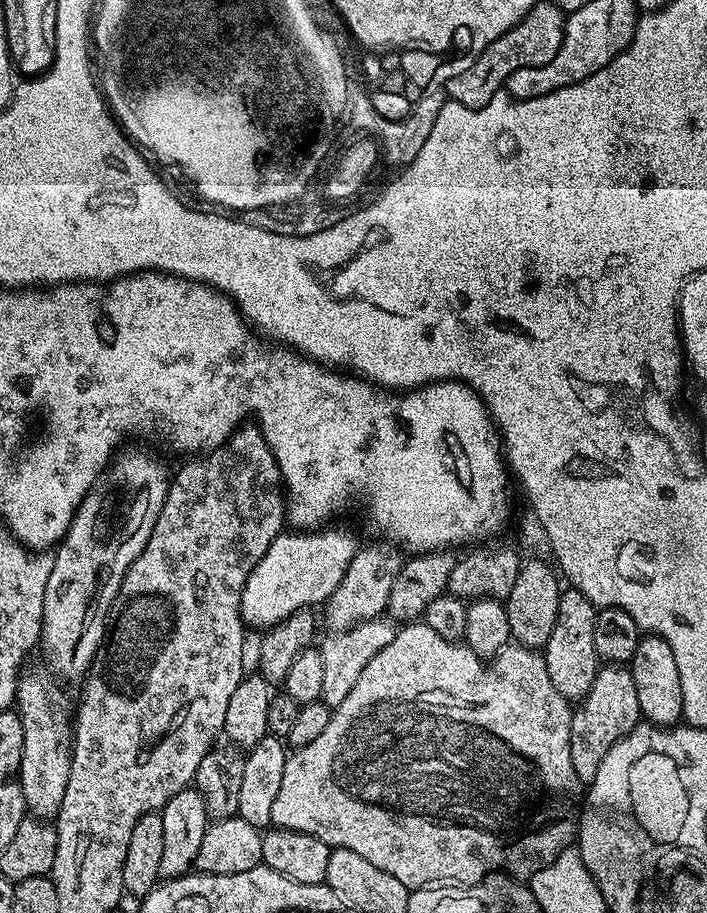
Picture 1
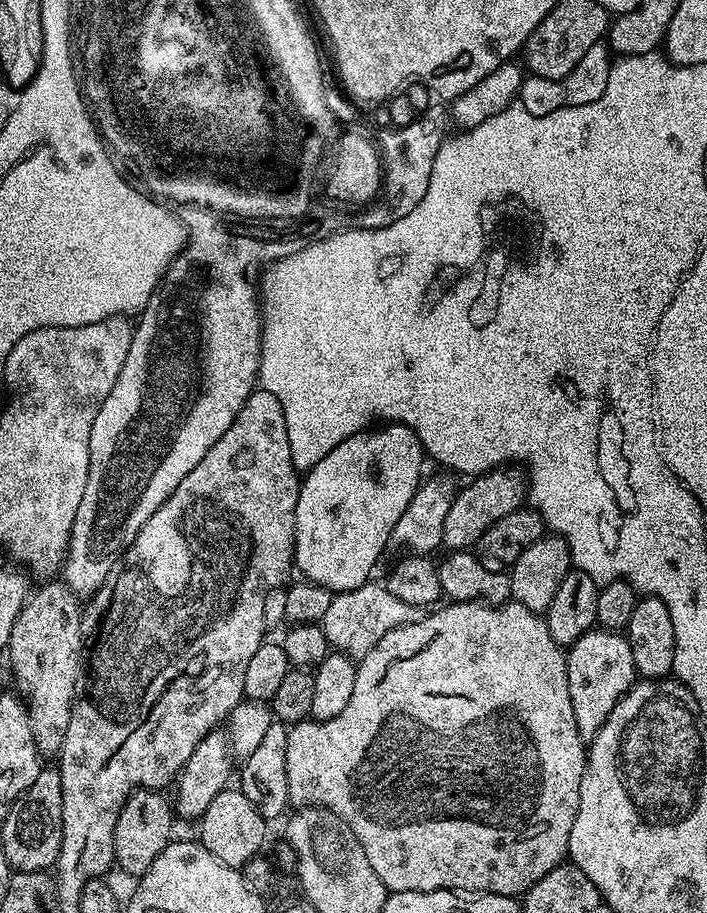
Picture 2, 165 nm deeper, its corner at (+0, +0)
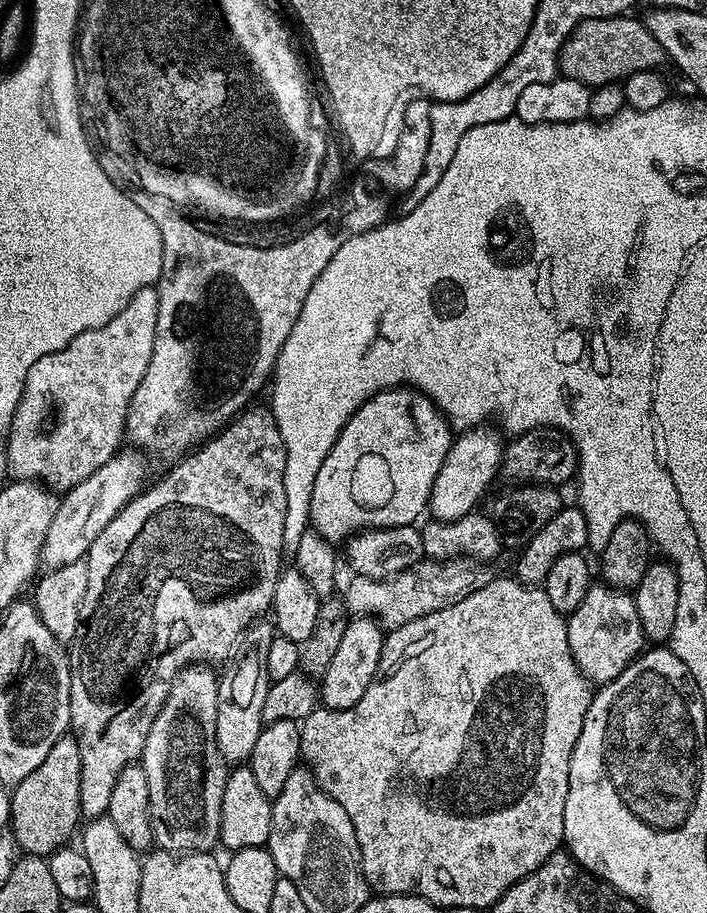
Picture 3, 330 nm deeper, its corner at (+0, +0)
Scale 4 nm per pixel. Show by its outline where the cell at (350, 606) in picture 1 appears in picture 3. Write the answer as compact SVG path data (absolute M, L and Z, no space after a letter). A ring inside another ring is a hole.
M477 426L469 428L461 431L453 439L452 449L446 454L446 458L442 462L442 470L438 470L438 474L434 478L434 486L430 490L427 511L430 513L431 519L457 520L462 518L467 512L473 511L479 505L476 503L479 502L480 495L487 490L495 474L497 476L504 457L506 444L503 439L500 441L501 433L499 431L496 433L494 429L488 427Z

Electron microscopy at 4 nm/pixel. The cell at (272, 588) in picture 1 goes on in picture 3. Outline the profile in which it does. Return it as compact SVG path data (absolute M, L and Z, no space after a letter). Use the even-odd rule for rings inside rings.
M404 386L374 394L348 419L342 434L338 434L334 446L326 454L326 462L318 469L314 492L310 494L308 519L311 531L336 546L339 540L347 541L361 530L415 525L416 519L425 515L434 478L438 470L442 470L442 462L452 449L453 439L449 421L427 396Z

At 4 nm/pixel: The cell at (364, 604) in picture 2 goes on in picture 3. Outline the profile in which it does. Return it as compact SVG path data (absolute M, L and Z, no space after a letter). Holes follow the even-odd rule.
M453 556L450 560L425 558L386 580L353 575L348 589L342 592L342 599L353 617L371 616L385 630L401 628L406 622L414 622L414 618L422 618L434 610L446 610L446 606L462 602L466 594L474 594L474 590L494 578L494 572L488 568L491 567L467 556Z

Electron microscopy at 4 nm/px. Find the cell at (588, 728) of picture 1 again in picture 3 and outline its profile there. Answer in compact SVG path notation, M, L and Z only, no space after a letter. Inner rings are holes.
M593 583L576 610L567 617L570 654L589 685L609 684L640 655L646 641L638 618L635 599L627 591Z

